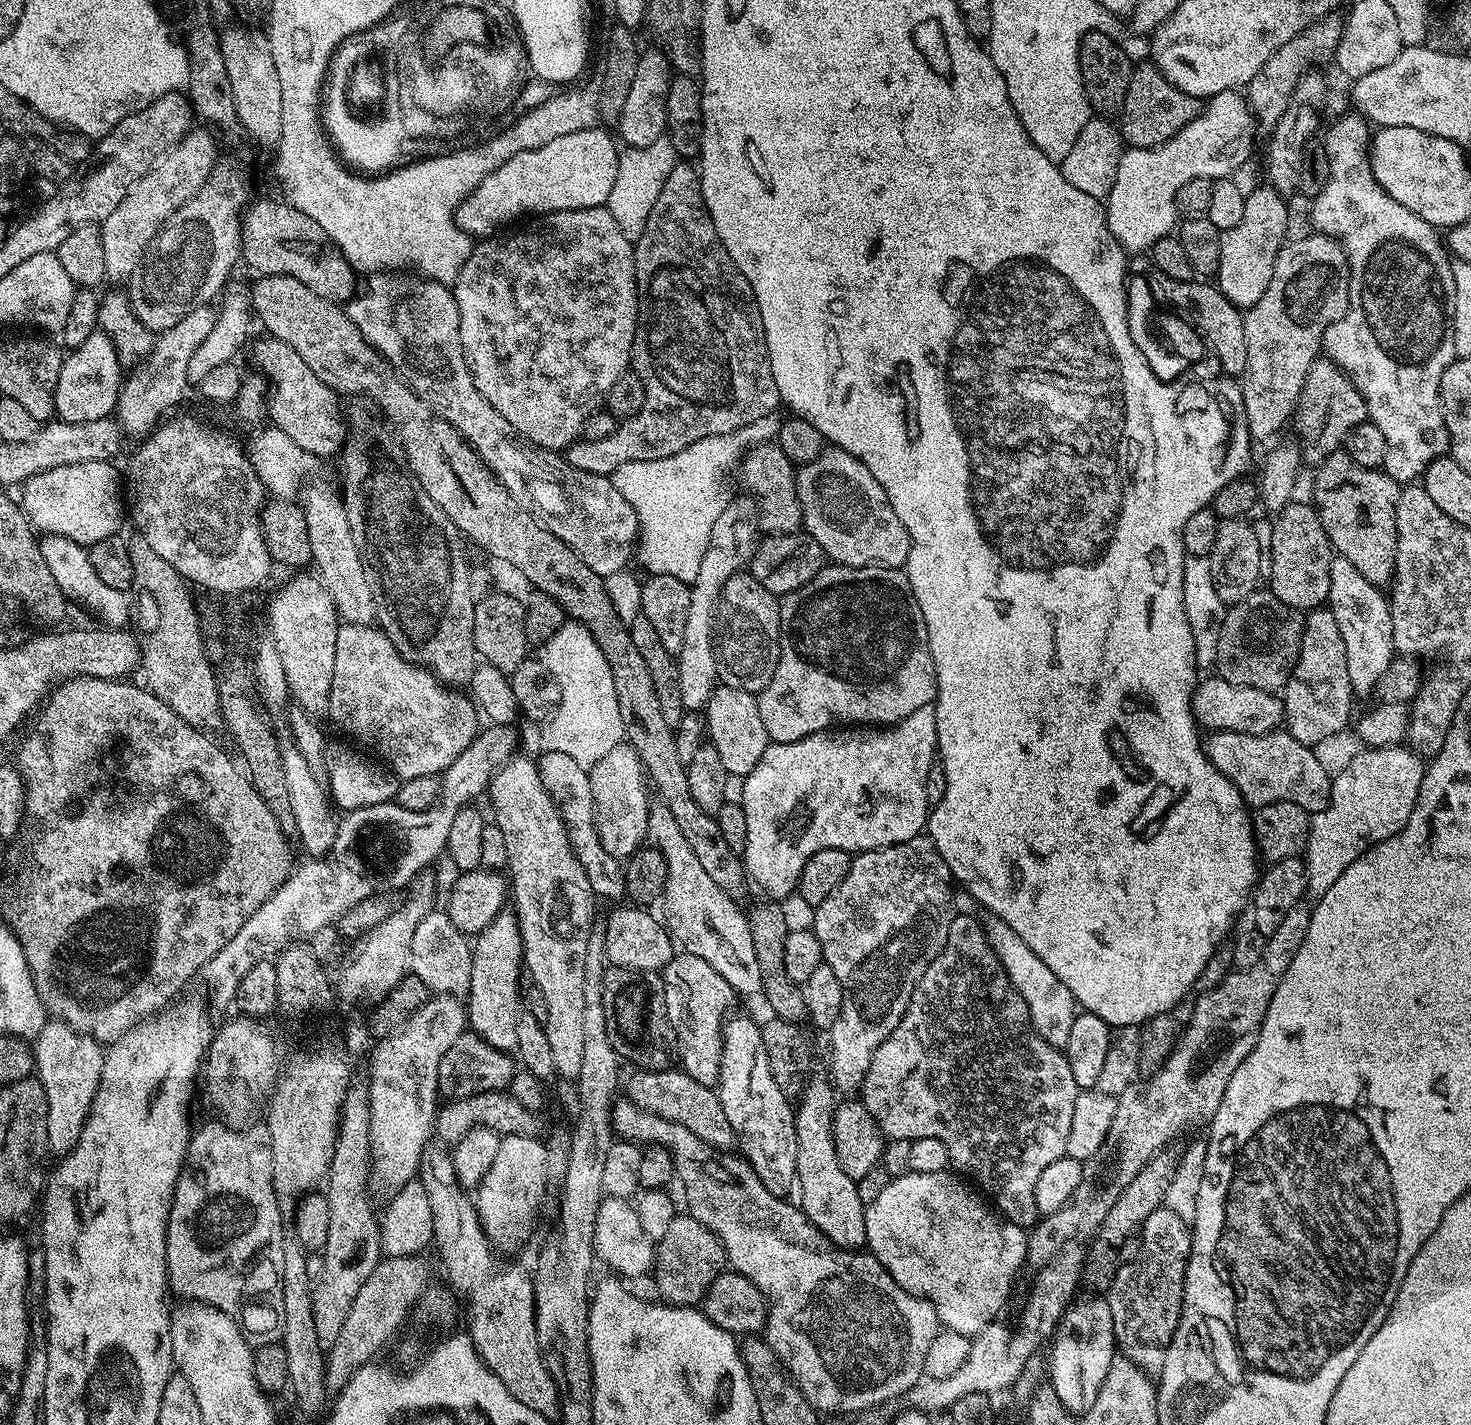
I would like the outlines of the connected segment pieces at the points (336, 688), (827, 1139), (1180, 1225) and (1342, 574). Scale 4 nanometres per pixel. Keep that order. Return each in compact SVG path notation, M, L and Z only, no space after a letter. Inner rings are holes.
M344 624L338 630L338 646L334 654L334 682L330 686L330 702L327 715L344 732L349 732L360 745L373 757L379 758L390 769L393 776L401 781L423 776L436 776L443 773L444 769L451 768L452 763L458 758L456 746L440 748L438 744L428 746L426 750L426 708L428 698L434 696L434 686L437 679L427 668L411 664L400 655L400 651L390 642L387 634L376 626L363 624Z
M827 1075L807 1077L804 1091L795 1105L796 1137L798 1138L798 1162L796 1184L800 1188L799 1207L804 1209L810 1223L830 1242L839 1248L860 1250L866 1244L866 1205L858 1198L856 1181L842 1170L836 1153L833 1116L838 1107L834 1084ZM825 1076L825 1077L824 1077ZM833 1092L833 1093L832 1093ZM836 1095L836 1096L835 1096Z
M1160 1207L1146 1218L1140 1242L1140 1258L1132 1264L1121 1264L1112 1284L1106 1290L1110 1314L1114 1318L1116 1347L1127 1360L1134 1362L1150 1378L1159 1377L1166 1362L1166 1352L1174 1338L1174 1330L1180 1321L1180 1304L1184 1300L1184 1275L1192 1249L1192 1230L1189 1221L1178 1218L1174 1210Z
M1343 558L1333 559L1330 566L1330 594L1328 595L1327 607L1334 614L1338 622L1338 630L1342 630L1342 642L1346 642L1346 670L1350 670L1350 682L1353 693L1357 697L1368 696L1377 691L1382 674L1390 667L1394 657L1397 655L1394 646L1394 634L1392 633L1392 609L1387 595L1384 596L1379 587L1366 578L1354 566L1354 562Z

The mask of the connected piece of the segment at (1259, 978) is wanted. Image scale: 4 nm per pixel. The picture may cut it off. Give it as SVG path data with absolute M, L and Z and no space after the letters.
M1307 907L1292 908L1290 914L1282 918L1278 930L1268 937L1262 959L1253 968L1229 971L1222 986L1209 987L1205 996L1195 997L1190 1022L1170 1055L1149 1075L1152 1077L1145 1084L1131 1084L1118 1097L1110 1134L1106 1134L1106 1142L1102 1142L1098 1154L1084 1164L1078 1190L1074 1190L1072 1197L1050 1219L1041 1219L1028 1232L1027 1263L1033 1264L1033 1269L1051 1264L1065 1246L1095 1236L1106 1214L1110 1214L1110 1206L1118 1202L1122 1190L1138 1178L1138 1172L1150 1158L1172 1146L1168 1144L1186 1135L1191 1128L1211 1121L1222 1102L1222 1094L1226 1094L1226 1086L1230 1086L1230 1078L1234 1078L1234 1070L1242 1066L1246 1054L1250 1054L1258 1042L1274 990L1278 990L1286 970L1290 970L1294 954L1298 954L1302 942L1306 942L1311 917Z

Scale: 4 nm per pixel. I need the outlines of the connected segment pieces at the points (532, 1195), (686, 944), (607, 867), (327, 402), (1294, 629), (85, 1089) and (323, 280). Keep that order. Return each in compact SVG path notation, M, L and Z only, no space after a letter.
M536 1136L503 1137L498 1154L494 1154L494 1162L490 1162L490 1170L486 1170L474 1189L474 1203L480 1216L480 1225L484 1227L488 1242L497 1253L516 1252L532 1236L544 1187L550 1184L546 1152L545 1145Z
M661 802L653 803L648 809L646 840L651 847L660 851L666 862L666 886L662 893L662 905L664 904L662 920L668 929L669 936L679 947L680 944L684 947L681 949L687 955L702 958L702 962L710 962L710 966L714 966L714 970L718 970L718 974L722 974L722 978L730 982L730 986L739 997L742 995L748 1000L754 999L755 996L763 997L762 970L758 966L758 954L754 954L754 938L750 934L745 909L740 909L741 905L737 901L731 900L725 892L718 890L718 886L714 886L714 881L706 875L706 870L702 870L702 865L698 862L694 850L690 850L689 844L686 843L686 837L682 835L678 822L674 822L674 814L670 814L670 810Z
M545 751L544 757L539 757L538 767L542 786L556 801L556 807L560 809L560 817L566 826L566 834L570 838L570 846L582 862L582 870L586 870L586 878L590 878L590 886L597 897L612 902L620 902L625 899L624 890L624 870L621 861L614 858L614 854L606 854L602 846L602 838L598 838L596 829L596 811L594 810L594 794L590 790L588 781L589 769L582 767L574 758L567 757L566 754Z
M265 335L263 339L251 345L252 360L265 372L263 375L270 385L266 404L268 400L271 427L282 430L282 434L286 434L294 446L302 446L302 450L317 458L335 457L344 447L346 439L344 416L340 413L341 401L337 393L326 386L326 382L322 382L318 374L306 366L306 361L291 346L286 346L286 342L270 335Z
M1257 590L1250 593L1245 600L1231 605L1224 613L1222 634L1218 634L1218 654L1214 665L1215 675L1222 677L1234 686L1250 686L1258 690L1266 690L1270 694L1283 689L1288 675L1296 664L1296 656L1300 653L1301 621L1291 620L1289 609L1283 607L1280 600L1271 590Z
M48 1022L34 1039L34 1072L46 1094L46 1132L49 1149L53 1153L67 1154L78 1142L94 1094L100 1089L100 1078L104 1074L105 1055L105 1049L100 1041L93 1040L91 1036L69 1028L63 1022Z
M253 199L249 203L240 222L240 255L256 274L293 276L314 294L333 302L351 300L358 288L357 269L336 251L313 220L287 202Z

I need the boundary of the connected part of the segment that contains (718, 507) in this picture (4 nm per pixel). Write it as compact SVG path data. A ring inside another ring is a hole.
M779 411L766 414L766 418L758 418L758 422L750 422L730 436L711 436L694 442L686 450L678 454L670 454L670 458L658 458L646 462L630 462L624 464L610 479L612 485L626 498L636 512L640 523L638 533L638 560L645 568L648 576L670 574L670 578L678 578L689 586L698 578L698 569L702 567L702 558L706 554L706 546L710 543L710 530L714 521L730 502L728 496L728 475L734 468L739 469L745 452L758 444L775 441L780 432L782 416Z

